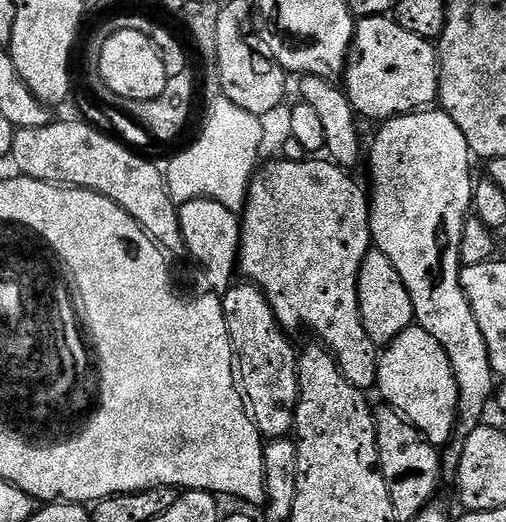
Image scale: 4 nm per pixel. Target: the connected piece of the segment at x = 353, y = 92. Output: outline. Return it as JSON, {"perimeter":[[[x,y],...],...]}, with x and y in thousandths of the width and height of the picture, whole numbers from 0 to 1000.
{"perimeter":[[[775,31],[717,33],[698,56],[698,80],[682,111],[678,169],[708,226],[743,236],[794,224],[800,216],[838,213],[866,199],[864,90],[796,59]]]}

